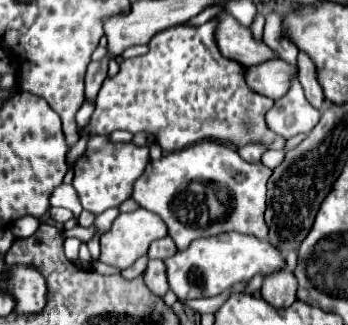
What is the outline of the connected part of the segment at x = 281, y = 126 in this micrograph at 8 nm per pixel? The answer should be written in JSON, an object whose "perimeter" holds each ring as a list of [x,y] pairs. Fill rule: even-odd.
{"perimeter":[[[295,73],[289,91],[279,101],[275,101],[275,107],[267,113],[267,125],[271,125],[273,131],[283,139],[289,139],[299,133],[309,133],[319,117],[321,113],[315,111],[311,103],[307,103]]]}

